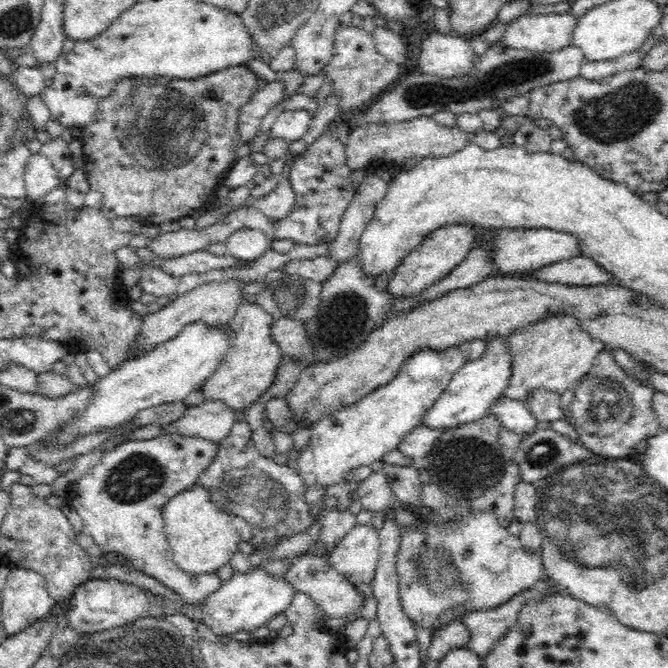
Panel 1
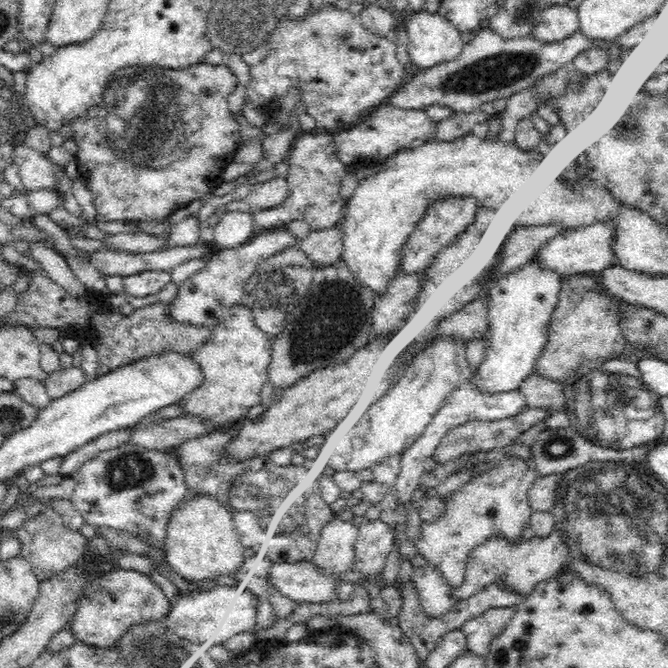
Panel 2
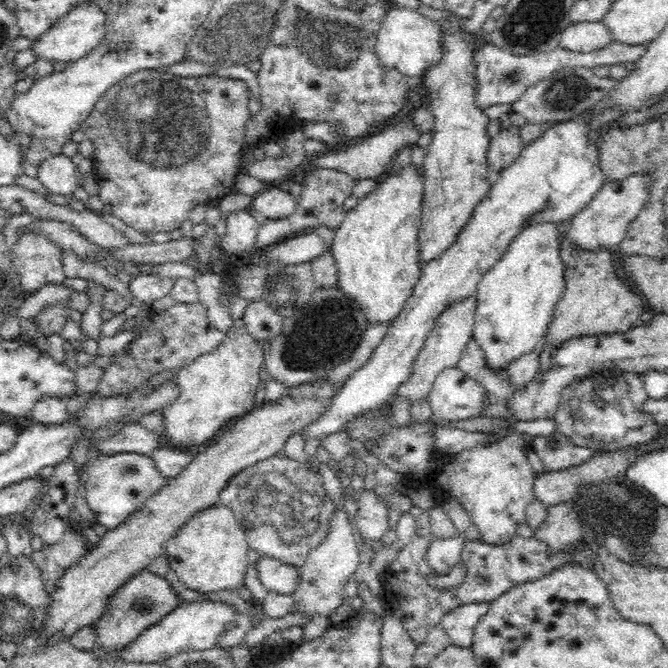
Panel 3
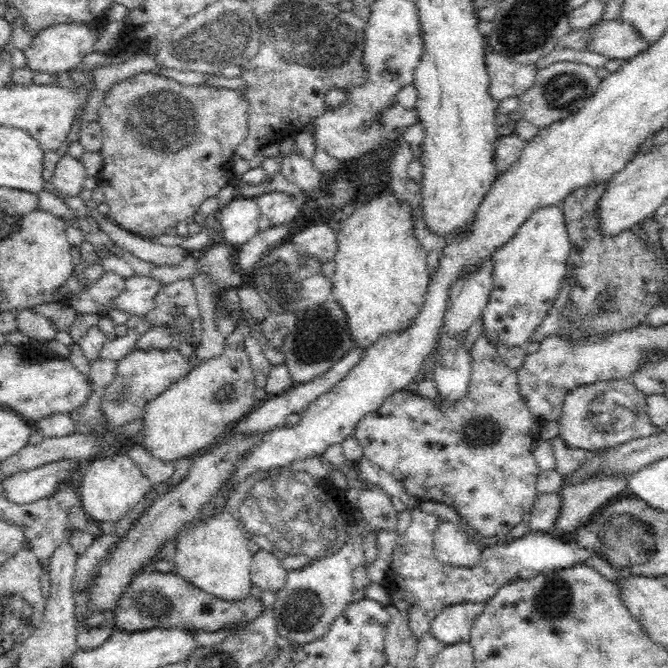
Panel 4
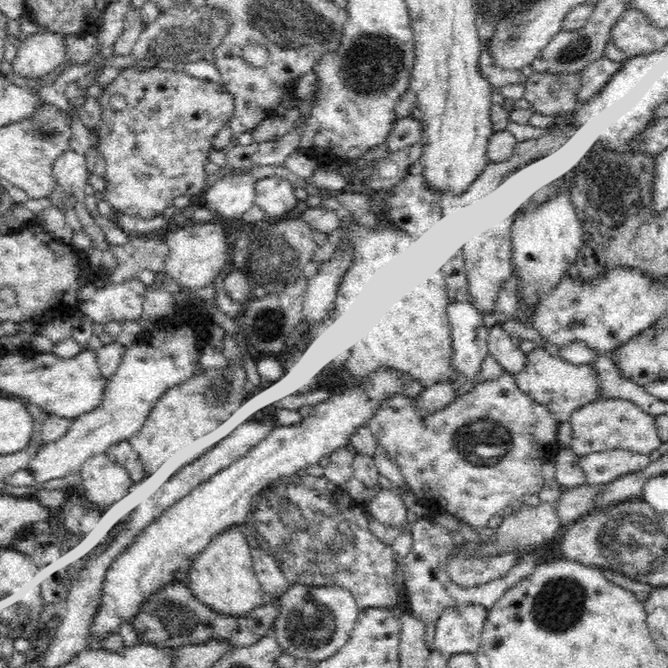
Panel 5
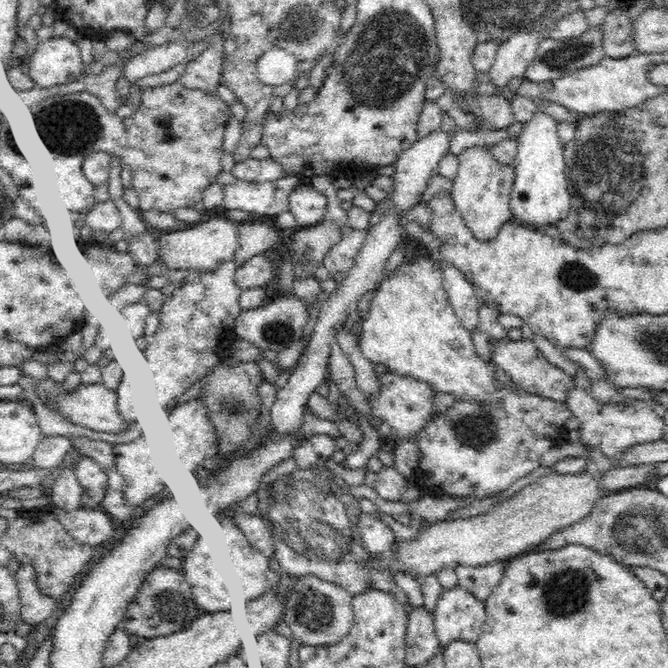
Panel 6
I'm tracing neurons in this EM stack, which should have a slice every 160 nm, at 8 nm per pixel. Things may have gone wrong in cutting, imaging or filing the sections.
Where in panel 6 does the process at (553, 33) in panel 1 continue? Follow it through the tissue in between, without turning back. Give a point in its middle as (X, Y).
(655, 31)

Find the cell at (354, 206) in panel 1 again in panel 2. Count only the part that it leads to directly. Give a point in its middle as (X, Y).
(323, 248)

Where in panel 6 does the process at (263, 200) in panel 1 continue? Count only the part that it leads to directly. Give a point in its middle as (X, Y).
(308, 206)

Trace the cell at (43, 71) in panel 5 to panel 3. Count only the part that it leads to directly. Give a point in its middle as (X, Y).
(71, 38)

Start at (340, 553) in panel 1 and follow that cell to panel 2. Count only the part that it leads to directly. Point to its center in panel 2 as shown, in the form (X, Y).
(376, 539)

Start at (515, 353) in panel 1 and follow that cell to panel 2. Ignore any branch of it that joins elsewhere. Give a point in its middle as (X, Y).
(587, 332)

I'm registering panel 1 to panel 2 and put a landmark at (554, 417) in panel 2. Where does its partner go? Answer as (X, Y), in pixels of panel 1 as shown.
(545, 418)

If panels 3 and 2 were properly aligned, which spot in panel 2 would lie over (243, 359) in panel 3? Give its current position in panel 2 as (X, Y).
(243, 356)

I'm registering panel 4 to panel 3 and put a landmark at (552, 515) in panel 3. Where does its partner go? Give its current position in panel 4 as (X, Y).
(552, 515)

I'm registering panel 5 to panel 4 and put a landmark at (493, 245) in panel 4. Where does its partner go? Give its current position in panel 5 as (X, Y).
(503, 257)

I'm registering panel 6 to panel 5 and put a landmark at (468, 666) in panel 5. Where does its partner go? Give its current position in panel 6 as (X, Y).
(470, 655)

